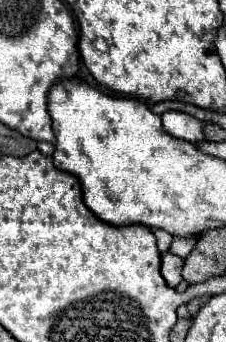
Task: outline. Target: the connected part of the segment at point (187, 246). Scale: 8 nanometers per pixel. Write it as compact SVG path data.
M174 237L170 251L172 251L174 255L178 255L178 257L182 257L182 259L184 259L184 257L188 257L188 255L190 255L190 251L194 249L194 245L196 245L196 239L194 239L194 237L188 237L188 239Z

